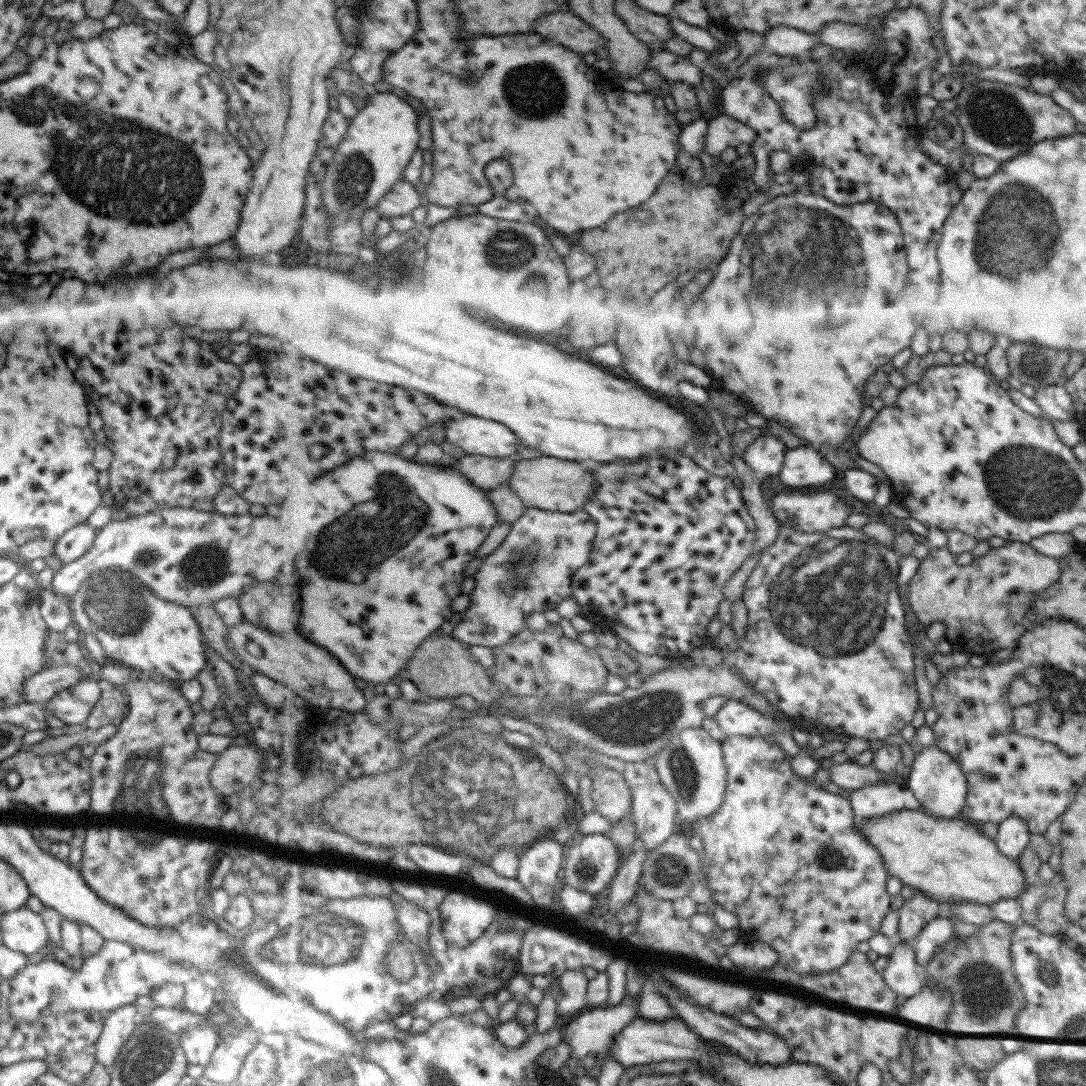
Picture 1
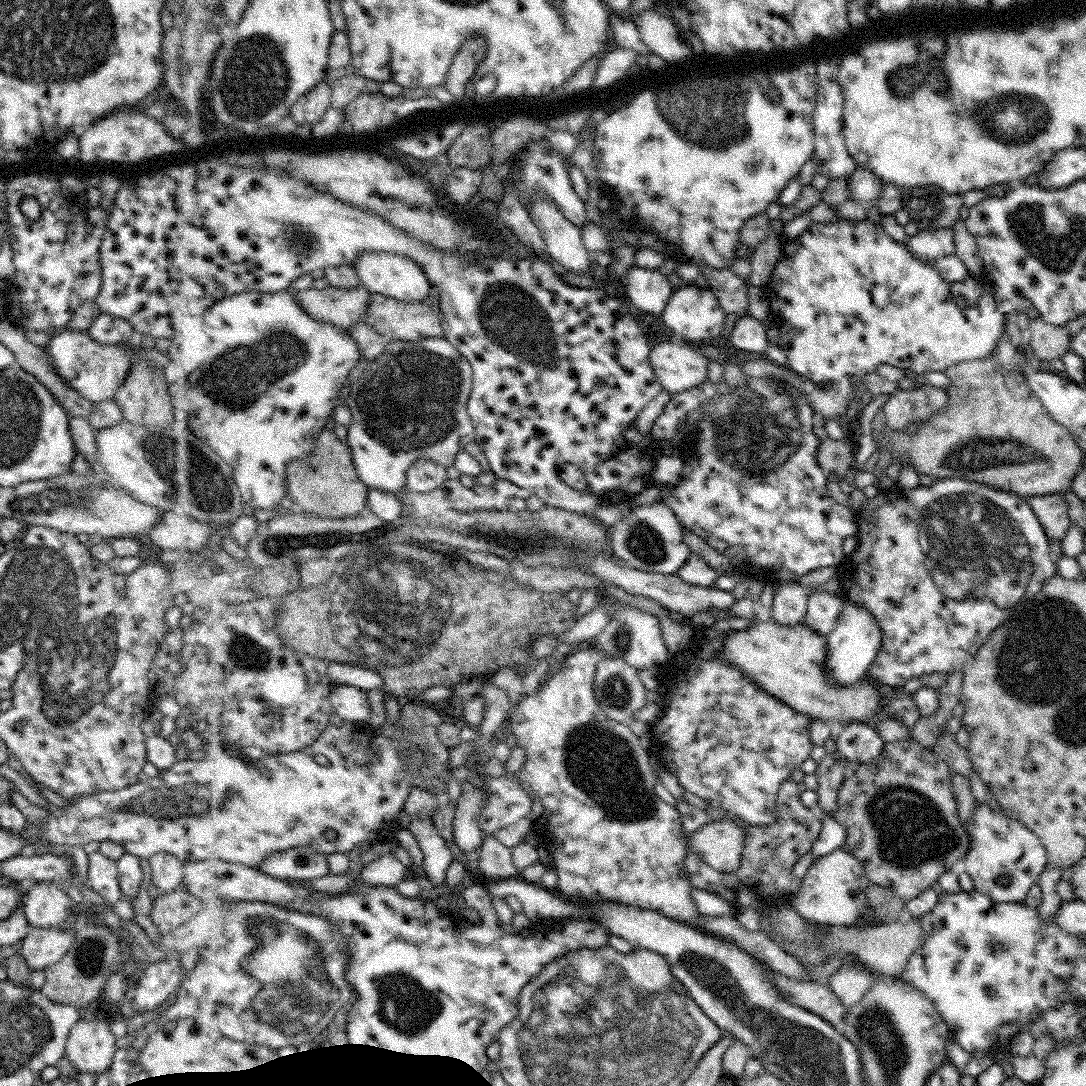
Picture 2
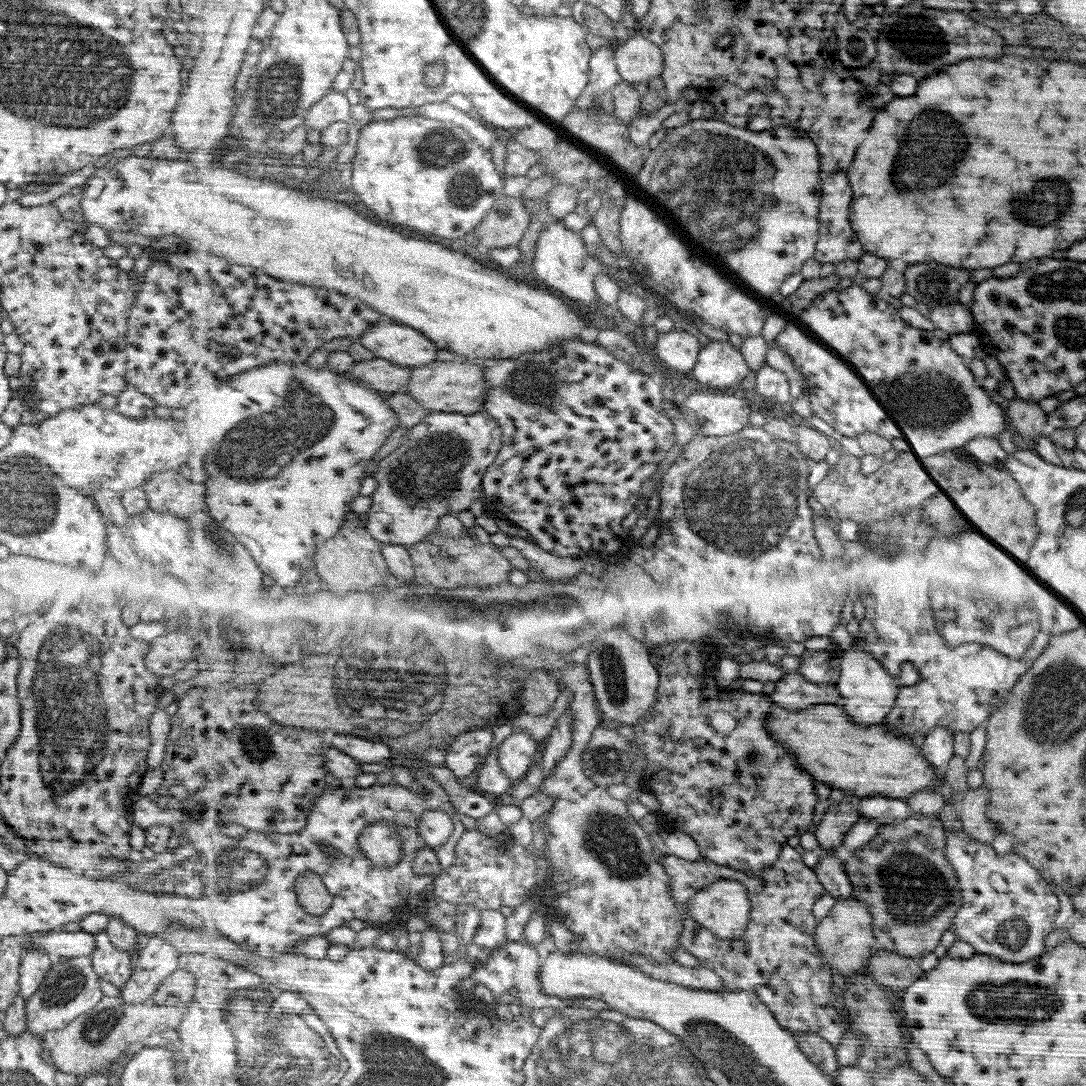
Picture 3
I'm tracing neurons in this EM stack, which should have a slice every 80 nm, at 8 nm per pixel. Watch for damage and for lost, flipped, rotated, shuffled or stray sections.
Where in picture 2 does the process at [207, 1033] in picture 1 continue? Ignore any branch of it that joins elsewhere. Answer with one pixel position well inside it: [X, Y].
[102, 872]

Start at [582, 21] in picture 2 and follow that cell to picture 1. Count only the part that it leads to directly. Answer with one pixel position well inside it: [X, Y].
[580, 154]

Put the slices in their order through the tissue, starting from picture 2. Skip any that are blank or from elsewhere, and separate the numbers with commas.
2, 3, 1

